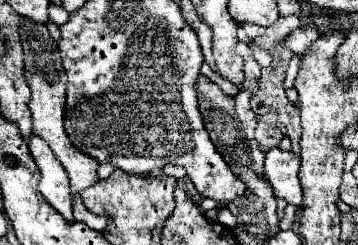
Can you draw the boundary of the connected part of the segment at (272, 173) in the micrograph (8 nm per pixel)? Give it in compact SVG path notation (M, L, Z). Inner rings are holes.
M270 149L264 159L264 175L268 177L274 195L286 199L288 203L302 207L302 187L298 179L300 157L290 151Z

